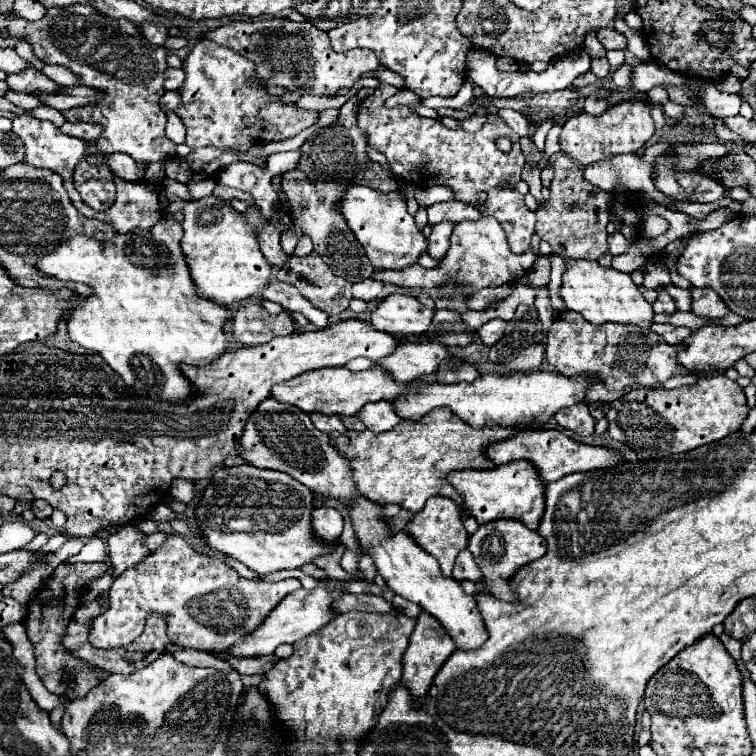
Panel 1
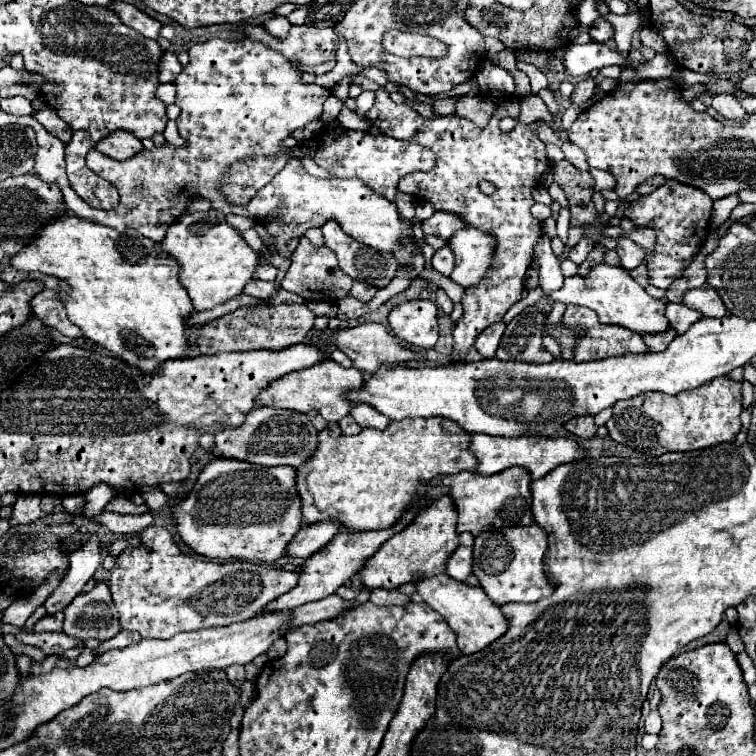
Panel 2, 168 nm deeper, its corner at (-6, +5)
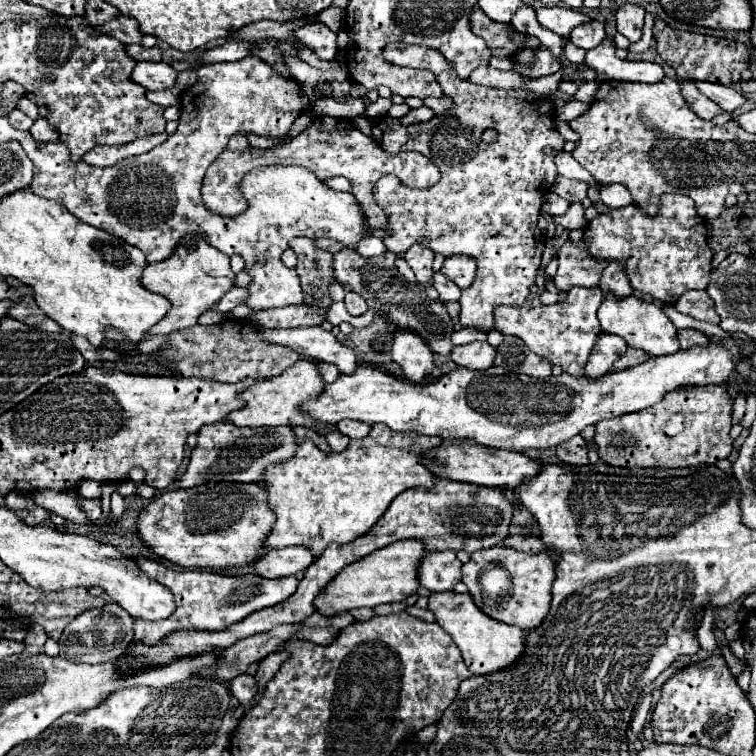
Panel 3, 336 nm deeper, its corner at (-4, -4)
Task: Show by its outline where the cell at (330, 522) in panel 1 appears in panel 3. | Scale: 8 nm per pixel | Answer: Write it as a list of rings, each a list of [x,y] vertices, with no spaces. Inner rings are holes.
[[[284,547],[268,551],[260,561],[256,561],[256,571],[262,577],[276,579],[286,575],[296,575],[304,571],[314,561],[314,553],[308,547]]]

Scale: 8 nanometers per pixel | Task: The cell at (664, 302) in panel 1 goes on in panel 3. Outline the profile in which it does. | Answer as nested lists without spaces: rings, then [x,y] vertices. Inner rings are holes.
[[[680,329],[678,341],[680,341],[680,349],[686,349],[686,347],[692,347],[692,345],[708,343],[708,337],[702,331],[696,331],[696,329]]]

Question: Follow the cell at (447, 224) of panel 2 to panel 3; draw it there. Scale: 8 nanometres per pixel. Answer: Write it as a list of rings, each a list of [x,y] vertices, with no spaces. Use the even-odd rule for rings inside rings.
[[[414,243],[406,253],[404,253],[408,265],[412,267],[418,283],[430,283],[434,271],[432,271],[432,263],[434,263],[434,251],[428,249],[426,245],[418,245]]]

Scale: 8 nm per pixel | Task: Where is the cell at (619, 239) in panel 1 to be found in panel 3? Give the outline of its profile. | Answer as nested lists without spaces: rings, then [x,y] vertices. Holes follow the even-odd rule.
[[[610,261],[610,265],[604,269],[602,273],[602,279],[600,279],[600,287],[604,293],[612,291],[616,297],[626,297],[632,293],[632,287],[630,287],[630,279],[628,275],[624,273],[626,267],[624,263],[620,261]]]

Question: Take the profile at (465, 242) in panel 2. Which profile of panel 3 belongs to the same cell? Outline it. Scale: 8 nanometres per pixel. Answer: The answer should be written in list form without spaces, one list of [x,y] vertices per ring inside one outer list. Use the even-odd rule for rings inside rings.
[[[452,255],[444,261],[442,273],[452,279],[460,289],[466,289],[476,277],[476,261],[468,255]]]

